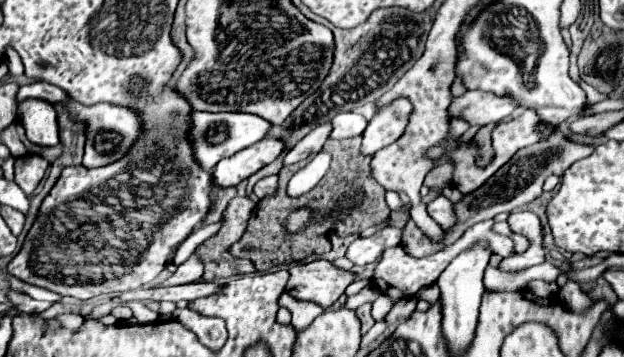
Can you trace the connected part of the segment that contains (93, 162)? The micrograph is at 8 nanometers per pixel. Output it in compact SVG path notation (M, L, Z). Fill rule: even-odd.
M32 82L32 84L24 84L18 88L16 100L22 102L26 98L40 98L46 100L50 104L62 104L68 112L70 118L74 122L88 122L86 124L86 144L84 144L84 166L86 168L98 168L98 166L106 166L116 162L118 158L122 158L130 146L134 144L134 140L138 138L142 124L140 124L140 116L136 110L130 108L122 108L122 106L112 106L112 104L96 104L96 106L84 106L80 102L76 102L70 94L66 94L62 88L48 84L48 82Z

